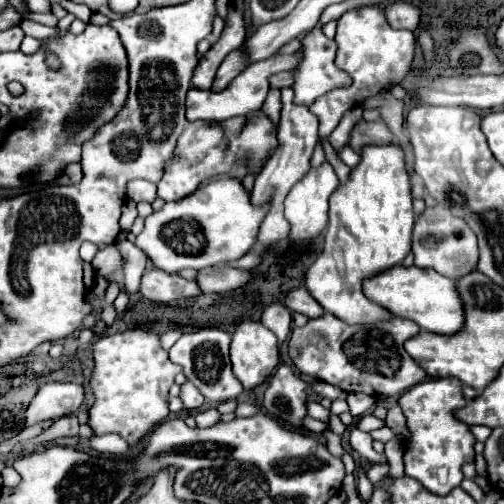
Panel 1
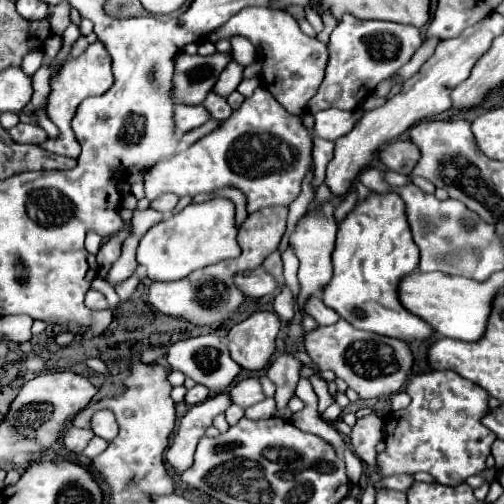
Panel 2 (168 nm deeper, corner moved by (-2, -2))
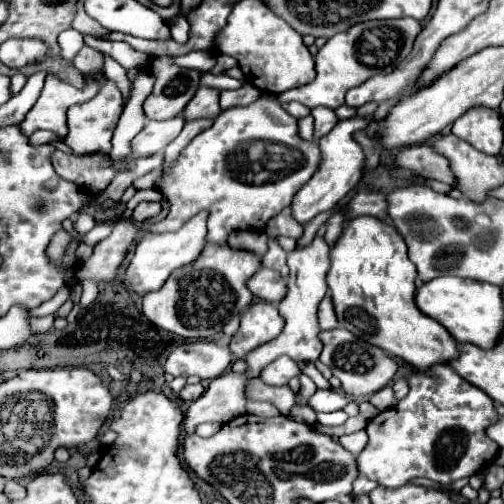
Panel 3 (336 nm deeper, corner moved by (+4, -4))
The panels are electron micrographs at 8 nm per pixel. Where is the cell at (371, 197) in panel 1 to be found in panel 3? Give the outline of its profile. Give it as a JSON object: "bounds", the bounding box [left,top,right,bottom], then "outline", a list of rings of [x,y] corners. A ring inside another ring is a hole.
{"bounds":[327,216,459,372],"outline":[[[377,216],[347,220],[347,226],[329,250],[329,262],[327,286],[341,328],[383,348],[389,356],[407,360],[421,372],[433,364],[447,364],[447,360],[457,356],[459,344],[453,336],[415,306],[415,264],[407,258],[405,240],[401,240],[391,222]]]}

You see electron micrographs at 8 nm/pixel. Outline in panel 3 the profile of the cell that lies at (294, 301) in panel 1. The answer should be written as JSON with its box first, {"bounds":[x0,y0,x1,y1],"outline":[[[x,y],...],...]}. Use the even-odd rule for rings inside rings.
{"bounds":[319,296,337,330],"outline":[[[325,296],[319,304],[319,326],[321,330],[333,330],[337,326],[337,316],[333,312],[333,304],[329,296]]]}

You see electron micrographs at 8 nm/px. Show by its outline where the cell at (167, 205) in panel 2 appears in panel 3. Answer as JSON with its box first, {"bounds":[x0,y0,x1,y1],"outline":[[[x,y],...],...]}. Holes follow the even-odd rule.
{"bounds":[133,202,161,220],"outline":[[[141,202],[135,210],[133,210],[133,220],[147,220],[147,218],[153,218],[157,216],[157,212],[161,212],[161,204],[159,202]]]}

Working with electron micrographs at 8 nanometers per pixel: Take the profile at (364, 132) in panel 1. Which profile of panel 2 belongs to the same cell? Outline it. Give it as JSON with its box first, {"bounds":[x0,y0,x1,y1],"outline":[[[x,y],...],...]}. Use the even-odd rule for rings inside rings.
{"bounds":[379,140,419,174],"outline":[[[395,140],[379,152],[381,162],[399,174],[409,174],[419,162],[419,148],[411,140]]]}

